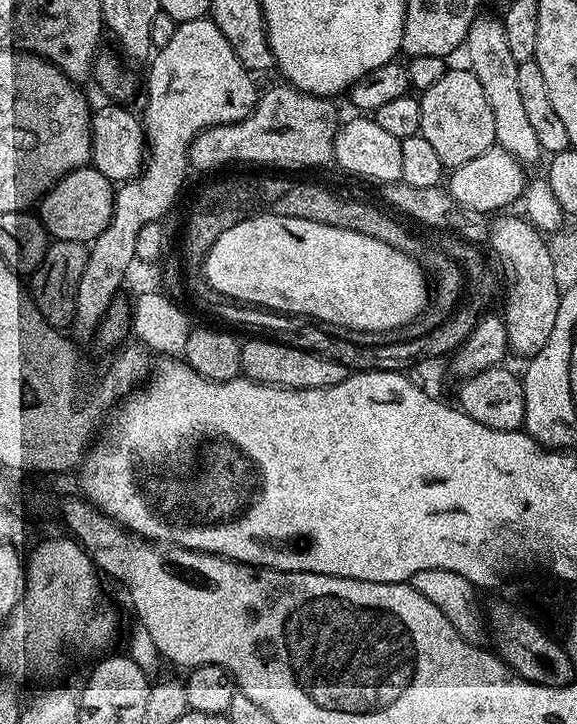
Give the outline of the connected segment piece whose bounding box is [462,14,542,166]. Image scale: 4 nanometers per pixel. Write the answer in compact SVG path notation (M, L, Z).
M477 15L462 48L465 53L468 51L467 67L478 78L478 82L482 82L482 94L486 94L486 102L490 102L490 110L494 113L496 144L521 164L531 166L542 156L542 149L530 127L530 117L526 114L526 105L518 91L518 61L514 54L510 54L510 46L506 43L503 19L496 17L495 20L492 16Z

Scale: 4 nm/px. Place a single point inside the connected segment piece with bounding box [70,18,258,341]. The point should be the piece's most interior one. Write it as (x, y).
(195, 82)

